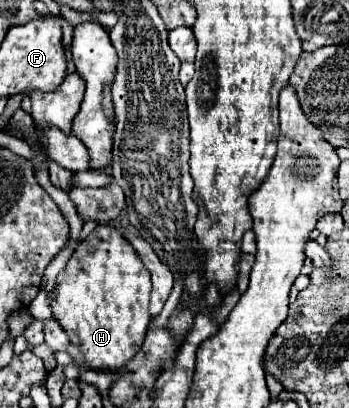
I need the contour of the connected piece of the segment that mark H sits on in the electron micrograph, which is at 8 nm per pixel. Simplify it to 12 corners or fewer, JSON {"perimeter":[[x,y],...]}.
{"perimeter":[[113,226],[79,242],[53,316],[93,368],[149,326],[151,274]]}

